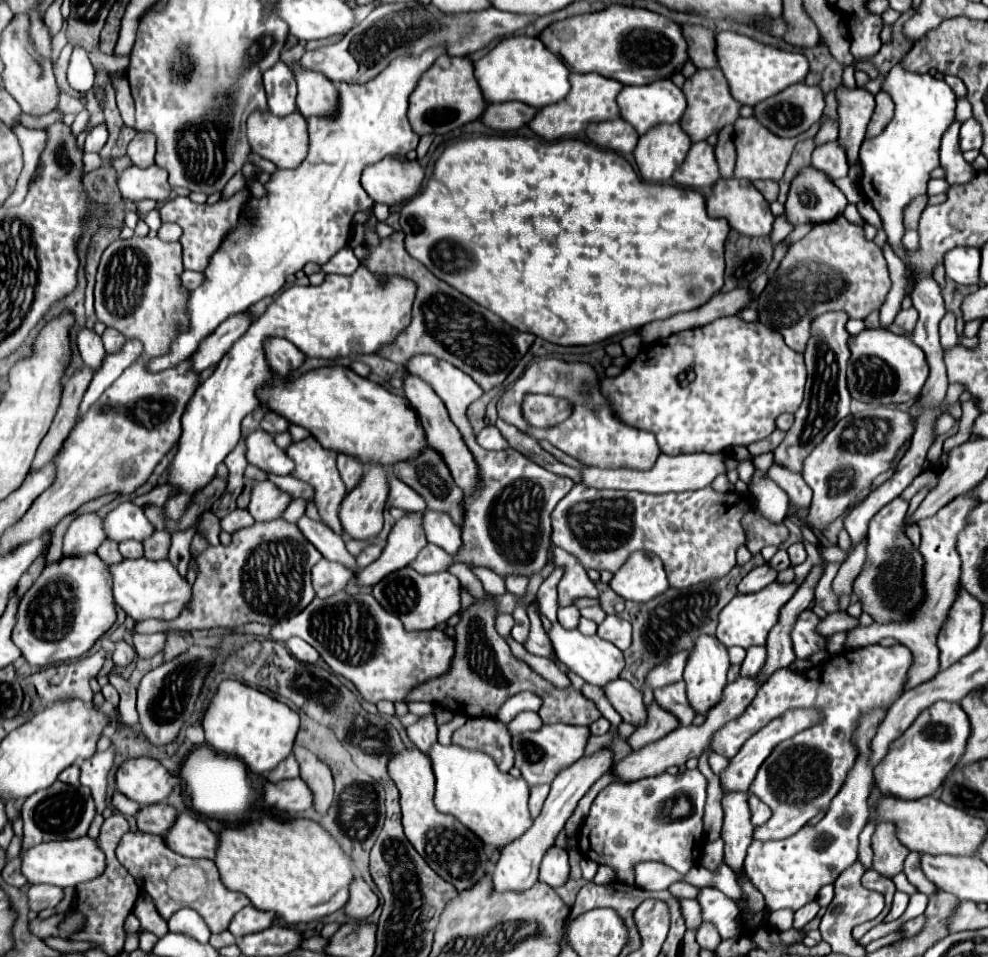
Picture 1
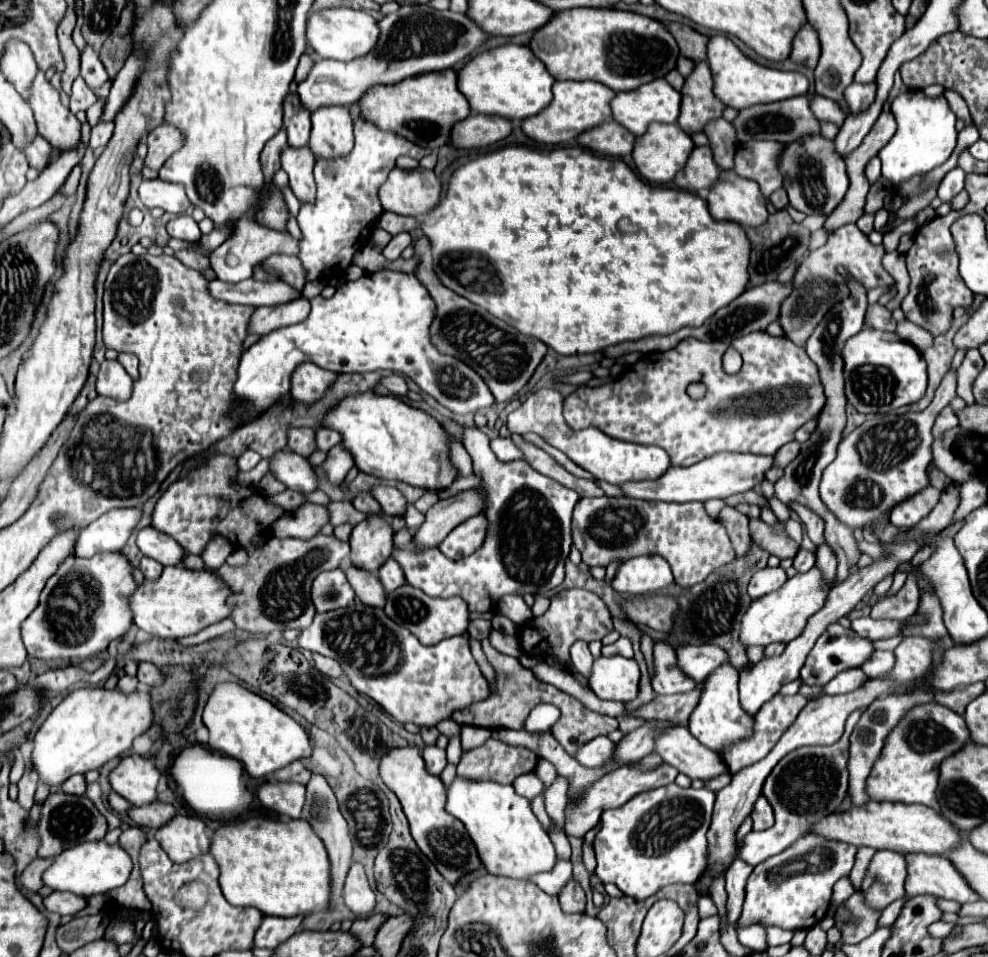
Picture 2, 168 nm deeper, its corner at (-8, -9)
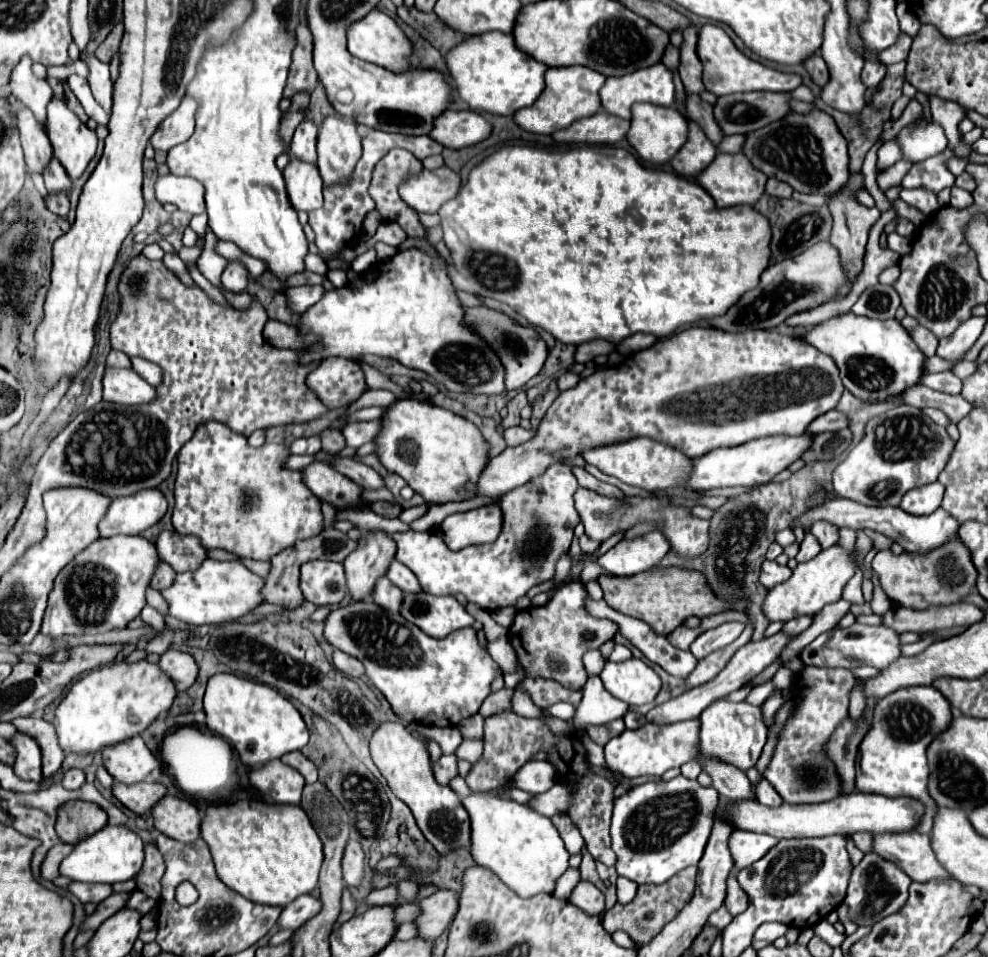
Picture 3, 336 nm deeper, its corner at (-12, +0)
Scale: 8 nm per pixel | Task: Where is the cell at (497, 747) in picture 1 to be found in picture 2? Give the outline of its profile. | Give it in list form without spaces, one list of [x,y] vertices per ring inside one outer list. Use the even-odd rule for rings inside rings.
[[[489,738],[483,746],[461,754],[457,774],[463,778],[481,778],[511,784],[517,776],[527,774],[535,766],[535,754],[527,750],[527,762],[521,762],[523,750]]]

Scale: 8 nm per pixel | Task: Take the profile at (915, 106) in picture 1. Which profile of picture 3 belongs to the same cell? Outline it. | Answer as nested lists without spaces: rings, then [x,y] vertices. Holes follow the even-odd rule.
[[[917,121],[915,125],[905,127],[899,135],[897,135],[901,149],[903,149],[903,157],[917,163],[929,157],[939,155],[941,151],[945,151],[947,147],[947,137],[945,131],[935,123],[935,121]]]

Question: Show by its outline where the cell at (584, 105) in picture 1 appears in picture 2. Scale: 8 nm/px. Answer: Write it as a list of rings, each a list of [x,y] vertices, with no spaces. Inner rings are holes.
[[[585,80],[585,82],[555,82],[553,86],[553,102],[545,114],[537,114],[533,118],[525,118],[521,122],[523,132],[543,144],[563,144],[575,140],[579,134],[599,126],[605,120],[611,120],[611,100],[615,92],[609,90],[601,82]]]

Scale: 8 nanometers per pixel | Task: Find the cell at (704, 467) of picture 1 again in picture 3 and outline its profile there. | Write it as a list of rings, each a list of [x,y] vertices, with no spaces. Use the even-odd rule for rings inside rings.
[[[803,433],[797,437],[789,437],[789,435],[773,435],[773,437],[765,437],[765,439],[753,439],[747,441],[739,447],[721,447],[715,449],[711,453],[707,453],[705,457],[695,459],[693,463],[693,471],[691,477],[687,481],[689,489],[713,489],[713,487],[737,487],[737,485],[745,485],[745,487],[753,487],[753,485],[765,485],[769,481],[773,481],[773,477],[781,471],[785,471],[791,463],[799,461],[805,453],[805,449],[809,449],[813,445],[813,433]]]

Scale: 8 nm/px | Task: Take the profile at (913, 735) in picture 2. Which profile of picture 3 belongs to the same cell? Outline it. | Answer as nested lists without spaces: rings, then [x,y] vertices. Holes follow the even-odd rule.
[[[931,685],[905,687],[881,697],[873,709],[873,721],[859,745],[855,769],[855,787],[861,793],[877,793],[885,797],[911,797],[923,803],[925,811],[915,827],[919,833],[929,833],[937,803],[925,793],[929,767],[925,761],[925,749],[929,741],[951,723],[951,707],[945,697]]]

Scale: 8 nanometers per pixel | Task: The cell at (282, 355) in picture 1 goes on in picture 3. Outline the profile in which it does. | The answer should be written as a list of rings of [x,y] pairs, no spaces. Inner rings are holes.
[[[327,357],[321,365],[309,373],[307,385],[329,409],[349,405],[367,389],[361,367],[343,357]]]

